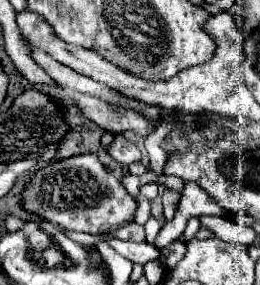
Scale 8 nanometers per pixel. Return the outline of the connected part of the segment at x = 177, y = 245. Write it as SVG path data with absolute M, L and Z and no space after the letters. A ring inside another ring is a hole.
M173 241L167 249L161 251L161 265L165 269L171 269L171 267L175 267L175 263L179 263L183 259L183 255L185 255L185 245L181 241Z

